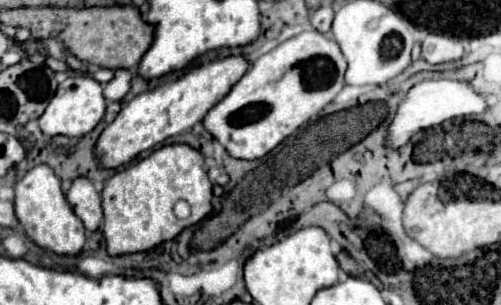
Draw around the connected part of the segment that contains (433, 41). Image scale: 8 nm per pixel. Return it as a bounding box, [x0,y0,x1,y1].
[421,34,465,66]

